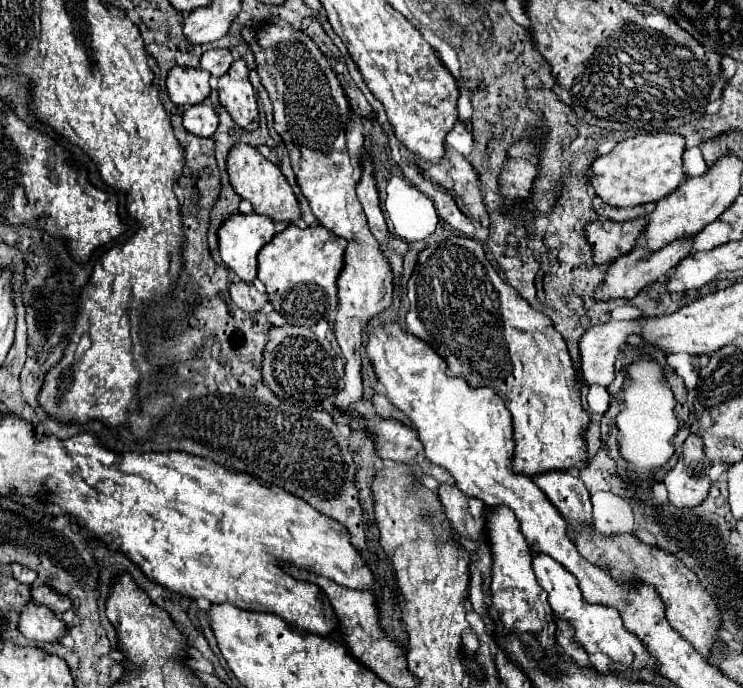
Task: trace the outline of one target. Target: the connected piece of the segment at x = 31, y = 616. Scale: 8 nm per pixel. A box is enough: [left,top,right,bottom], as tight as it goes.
[21,602,67,644]

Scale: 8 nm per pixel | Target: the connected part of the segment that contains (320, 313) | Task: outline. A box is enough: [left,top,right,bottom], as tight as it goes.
[257,226,347,326]

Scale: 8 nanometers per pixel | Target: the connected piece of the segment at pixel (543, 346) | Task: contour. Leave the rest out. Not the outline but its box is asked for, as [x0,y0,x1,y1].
[407,234,593,530]

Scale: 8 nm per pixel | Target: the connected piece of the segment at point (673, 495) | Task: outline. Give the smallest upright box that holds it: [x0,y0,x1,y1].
[663,432,711,508]

